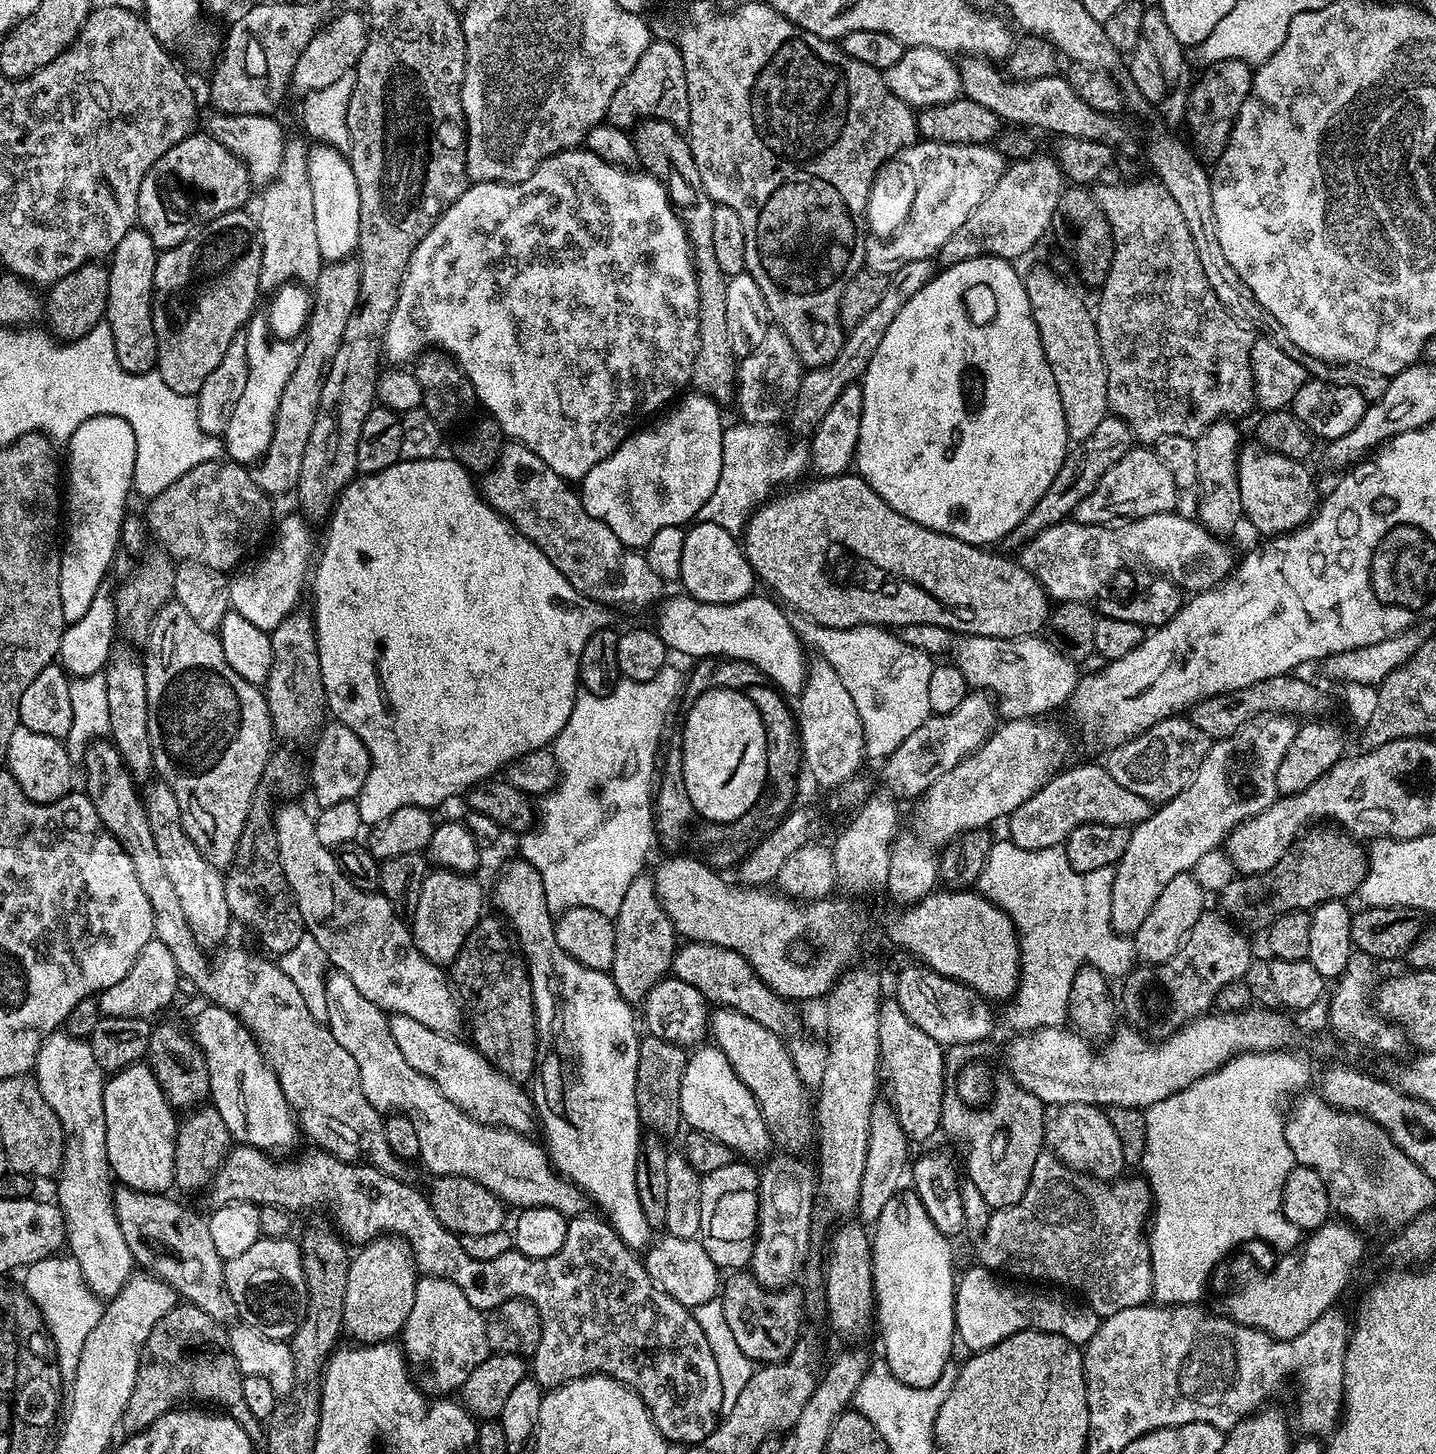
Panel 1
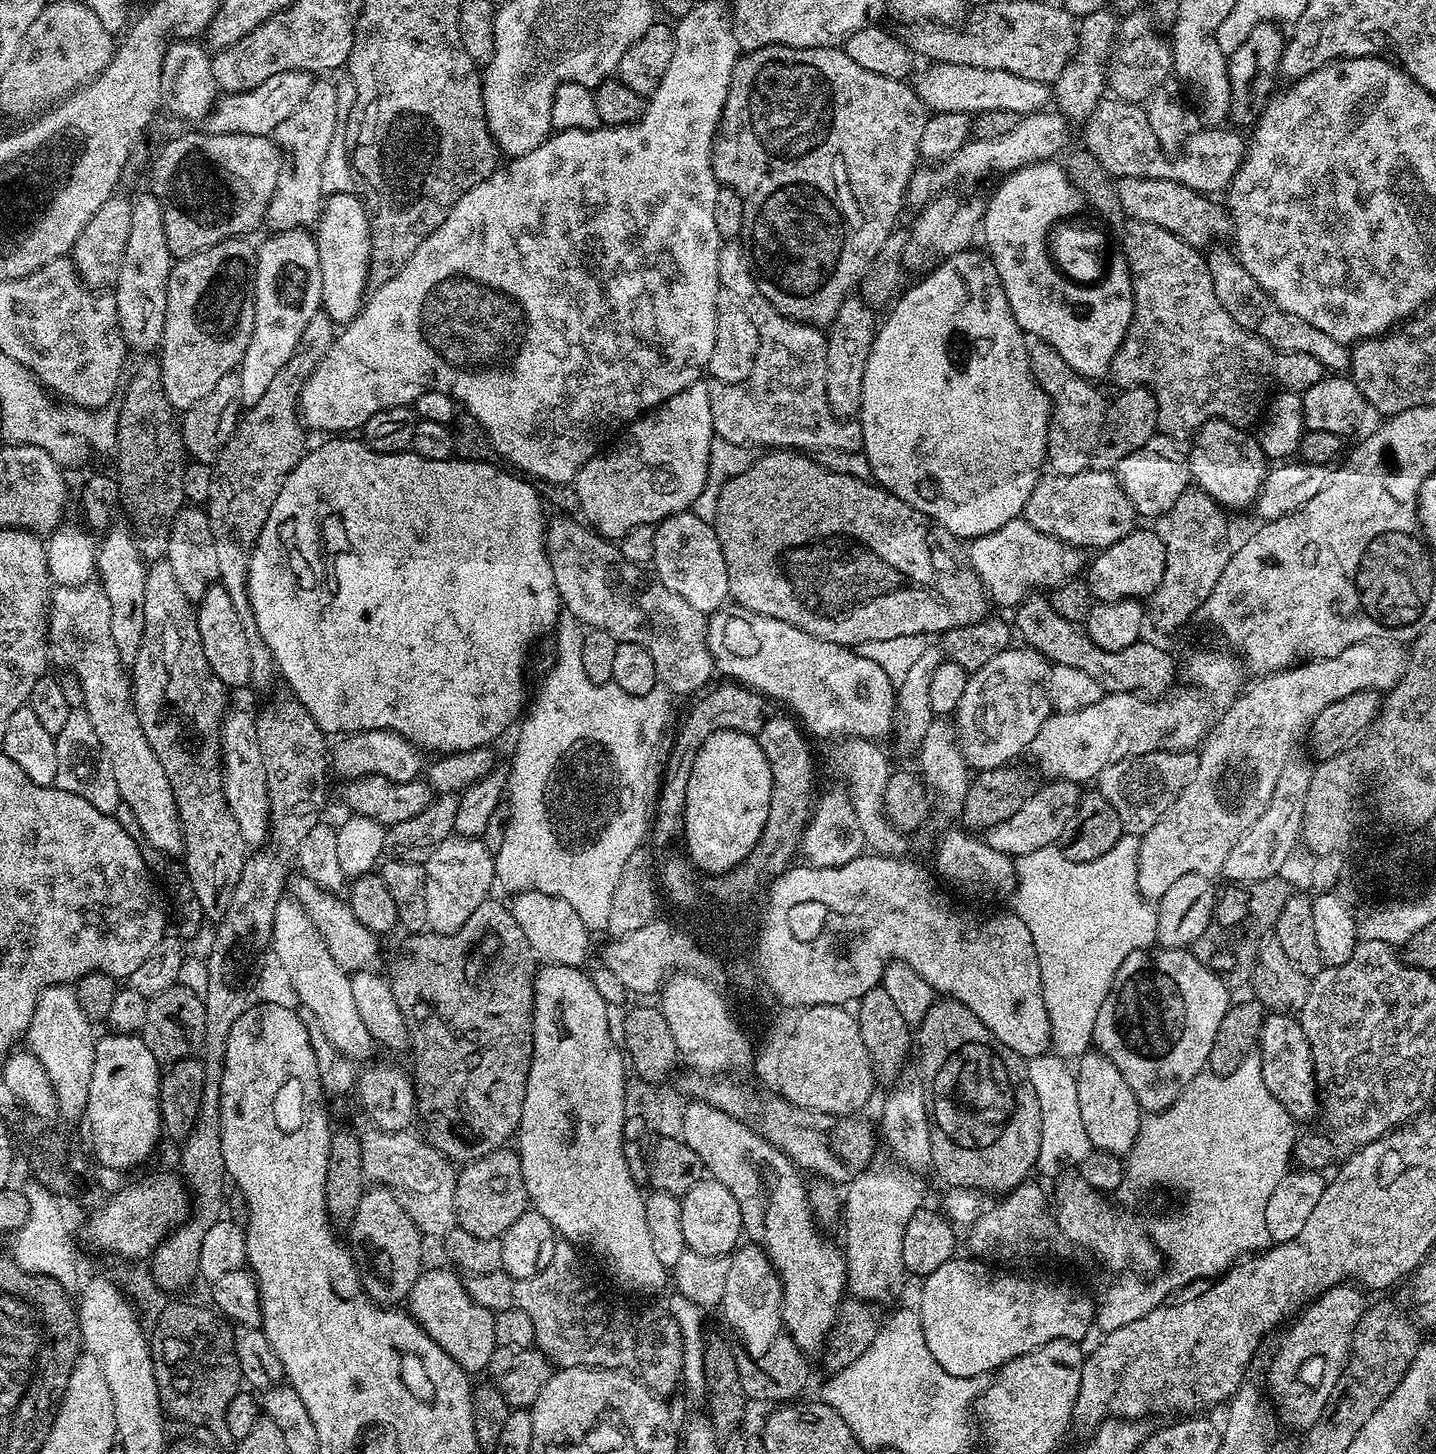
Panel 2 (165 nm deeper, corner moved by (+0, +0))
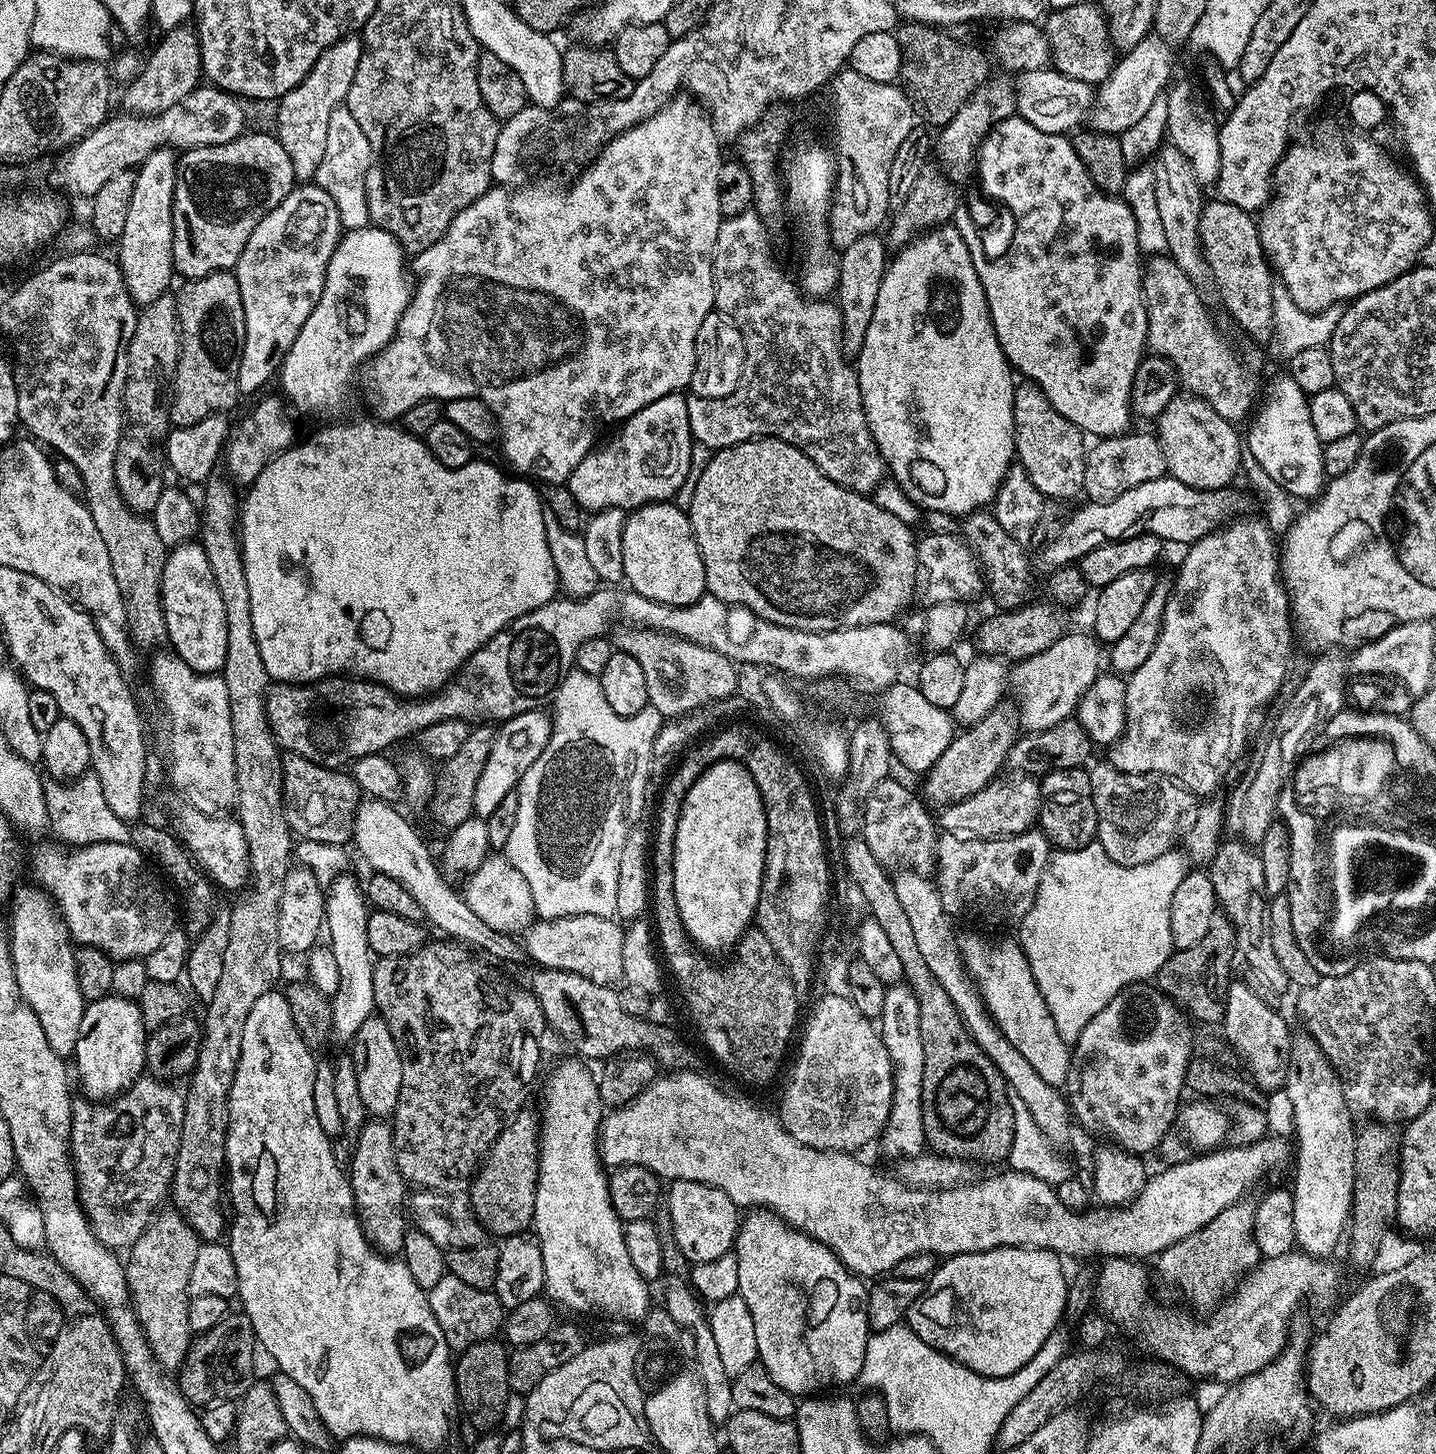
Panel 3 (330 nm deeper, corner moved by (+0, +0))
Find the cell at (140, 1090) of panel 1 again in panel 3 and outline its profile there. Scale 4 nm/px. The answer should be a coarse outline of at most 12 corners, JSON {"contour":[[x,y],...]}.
{"contour":[[91,1001],[74,1053],[85,1097],[107,1102],[145,1075],[137,1001]]}

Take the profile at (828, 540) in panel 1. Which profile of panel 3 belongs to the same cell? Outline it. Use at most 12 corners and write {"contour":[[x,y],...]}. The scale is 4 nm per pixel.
{"contour":[[753,438],[687,513],[708,592],[778,626],[891,624],[913,529]]}

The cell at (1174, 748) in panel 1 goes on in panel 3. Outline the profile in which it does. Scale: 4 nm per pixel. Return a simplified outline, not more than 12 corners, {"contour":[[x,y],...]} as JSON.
{"contour":[[1107,762],[1096,840],[1122,866],[1172,850],[1196,793]]}

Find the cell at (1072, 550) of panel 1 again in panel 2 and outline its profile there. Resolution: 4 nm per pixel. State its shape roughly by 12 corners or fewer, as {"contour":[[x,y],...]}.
{"contour":[[1023,518],[967,545],[991,603],[1079,577],[1081,549]]}

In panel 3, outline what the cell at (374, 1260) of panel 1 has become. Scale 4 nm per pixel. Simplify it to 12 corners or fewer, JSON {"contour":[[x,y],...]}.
{"contour":[[365,1120],[350,1183],[368,1241],[400,1254],[406,1181],[392,1124]]}

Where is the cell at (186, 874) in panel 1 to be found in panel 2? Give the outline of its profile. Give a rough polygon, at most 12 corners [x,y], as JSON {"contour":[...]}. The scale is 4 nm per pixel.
{"contour":[[99,582],[57,587],[48,654],[77,676],[139,835],[176,858],[174,790],[146,742]]}

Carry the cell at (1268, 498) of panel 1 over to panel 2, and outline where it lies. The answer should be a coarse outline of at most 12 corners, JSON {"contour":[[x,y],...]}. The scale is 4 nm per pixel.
{"contour":[[1208,420],[1188,471],[1225,509],[1248,508],[1270,471],[1255,435]]}

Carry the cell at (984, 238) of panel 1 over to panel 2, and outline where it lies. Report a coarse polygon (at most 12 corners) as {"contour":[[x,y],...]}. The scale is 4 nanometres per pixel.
{"contour":[[1118,16],[1079,21],[1076,53],[1054,82],[1054,108],[1083,122],[1106,92]]}

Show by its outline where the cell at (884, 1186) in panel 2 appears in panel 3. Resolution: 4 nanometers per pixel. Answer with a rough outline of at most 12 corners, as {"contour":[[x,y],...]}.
{"contour":[[903,982],[887,985],[878,1031],[894,1078],[878,1145],[888,1156],[926,1148],[922,1022]]}

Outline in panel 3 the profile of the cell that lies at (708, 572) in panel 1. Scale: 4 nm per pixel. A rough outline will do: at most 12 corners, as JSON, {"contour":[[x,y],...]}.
{"contour":[[627,513],[624,580],[670,606],[708,592],[688,513]]}

